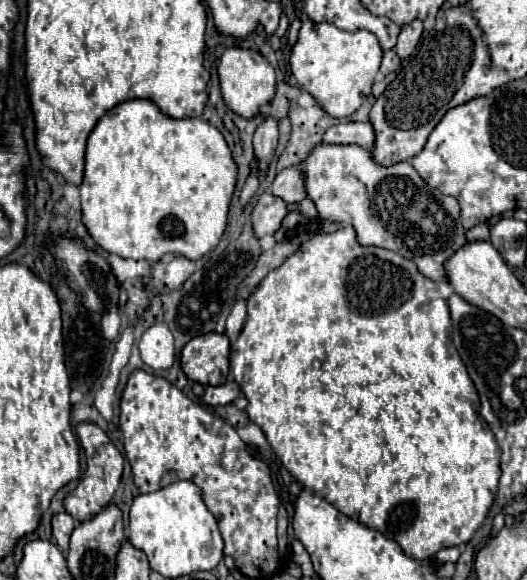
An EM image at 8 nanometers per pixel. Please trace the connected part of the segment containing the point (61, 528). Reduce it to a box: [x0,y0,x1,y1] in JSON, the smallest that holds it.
[53,512,75,550]

